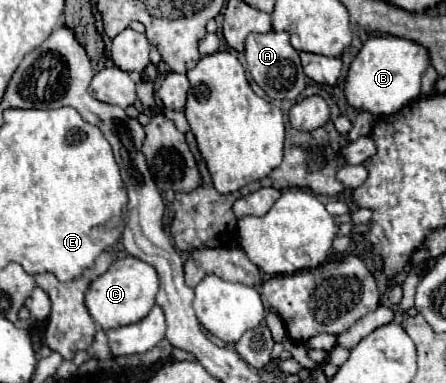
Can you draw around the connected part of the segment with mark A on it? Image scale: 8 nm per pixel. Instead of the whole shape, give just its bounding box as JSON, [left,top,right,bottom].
[245,32,307,100]

